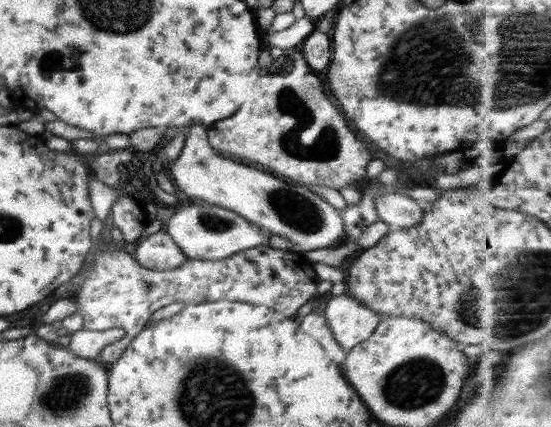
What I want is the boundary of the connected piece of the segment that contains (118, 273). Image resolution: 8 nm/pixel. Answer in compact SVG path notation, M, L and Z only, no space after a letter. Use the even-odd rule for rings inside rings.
M101 244L97 253L93 255L93 265L87 269L84 263L84 268L69 281L70 283L73 285L73 294L70 297L77 303L74 314L83 317L84 329L117 330L121 333L119 340L105 345L99 354L98 360L112 364L119 359L131 340L150 325L152 314L166 305L175 302L183 302L185 305L219 300L242 301L268 306L274 311L284 313L284 317L296 318L298 309L316 295L319 280L313 271L312 263L302 254L272 249L271 245L265 244L245 249L243 252L235 253L219 261L190 259L180 267L169 271L146 269L131 253L122 251L121 246Z

